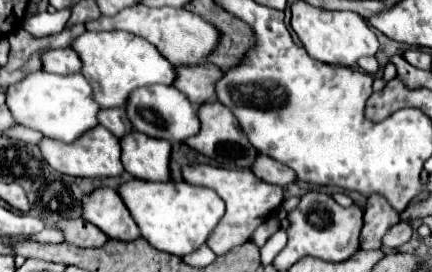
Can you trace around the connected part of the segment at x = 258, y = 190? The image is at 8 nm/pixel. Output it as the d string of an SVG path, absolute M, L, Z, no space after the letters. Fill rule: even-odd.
M197 164L197 166L185 166L183 168L183 178L193 186L207 186L207 188L215 190L227 204L227 212L223 216L223 222L219 222L215 234L211 234L211 242L207 242L207 246L217 256L227 254L231 248L249 242L253 232L283 204L283 188L259 180L248 168L227 169L219 166L207 166L207 164Z

